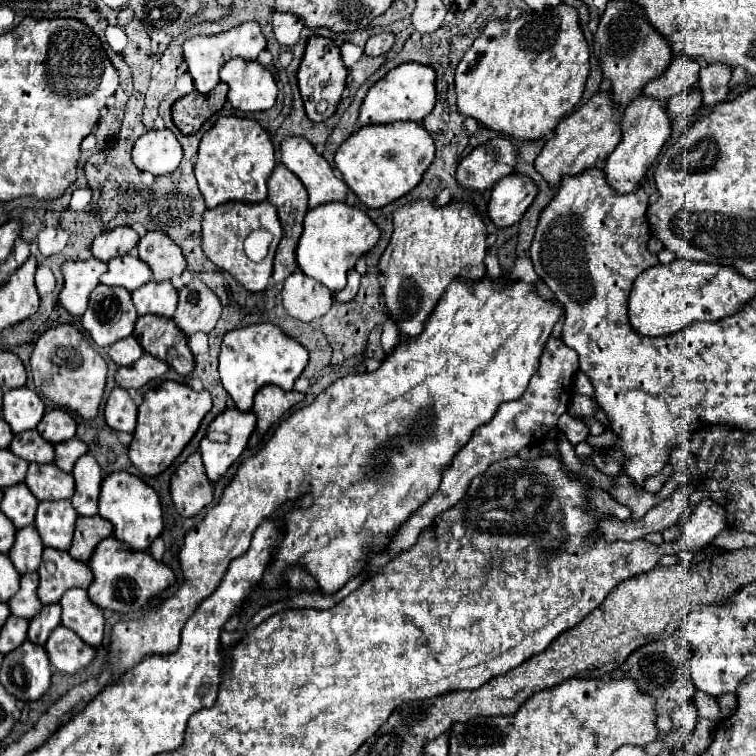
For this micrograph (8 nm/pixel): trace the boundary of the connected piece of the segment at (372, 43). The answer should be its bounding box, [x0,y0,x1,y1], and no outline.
[365,33,395,57]

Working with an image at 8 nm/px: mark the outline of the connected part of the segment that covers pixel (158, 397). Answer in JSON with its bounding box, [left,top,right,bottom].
[129,381,211,475]

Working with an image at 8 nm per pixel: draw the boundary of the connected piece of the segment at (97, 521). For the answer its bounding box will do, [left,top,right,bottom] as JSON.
[69,517,113,563]

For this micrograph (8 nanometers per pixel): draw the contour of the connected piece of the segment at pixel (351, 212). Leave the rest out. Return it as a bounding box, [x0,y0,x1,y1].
[297,203,379,291]

